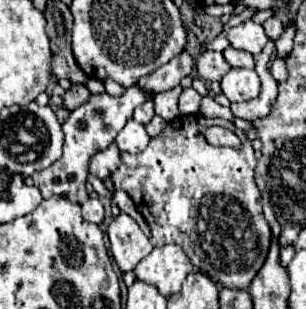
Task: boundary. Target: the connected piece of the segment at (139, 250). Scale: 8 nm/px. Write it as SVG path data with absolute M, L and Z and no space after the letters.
M128 214L116 216L106 232L110 238L112 256L122 272L134 270L136 264L154 248L138 222Z

